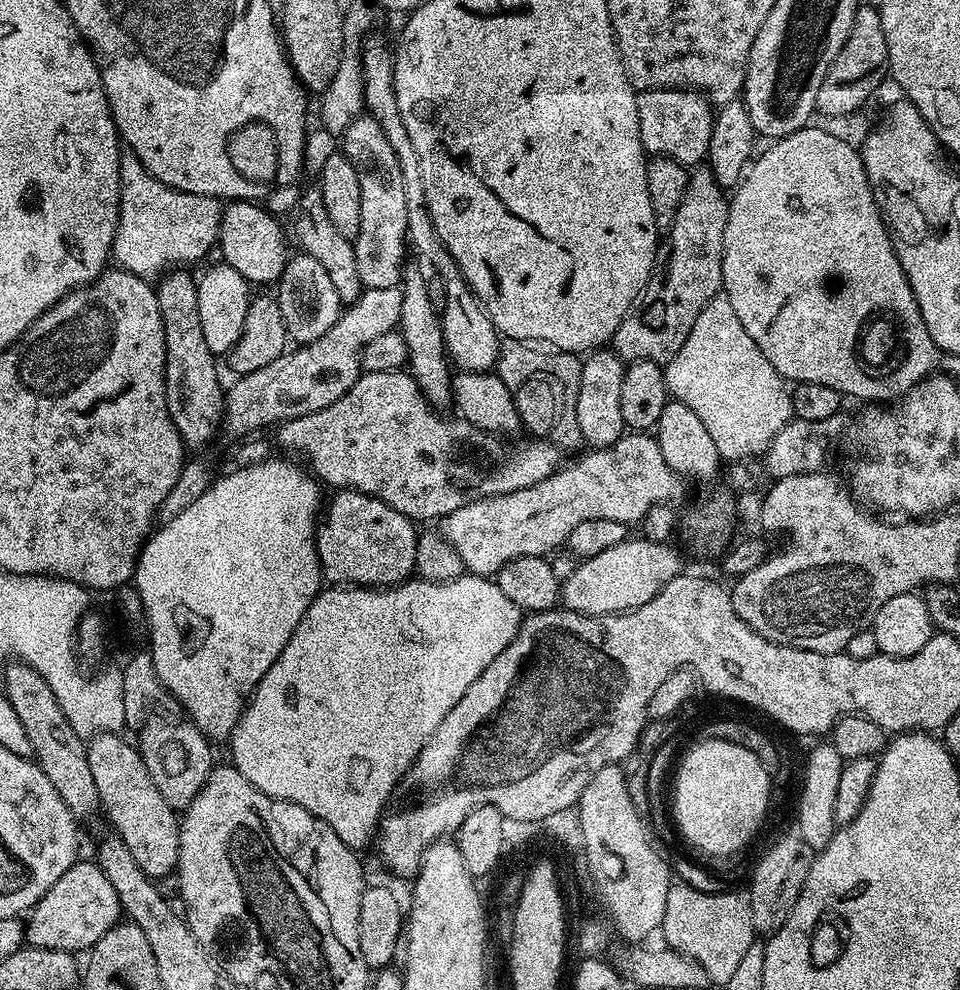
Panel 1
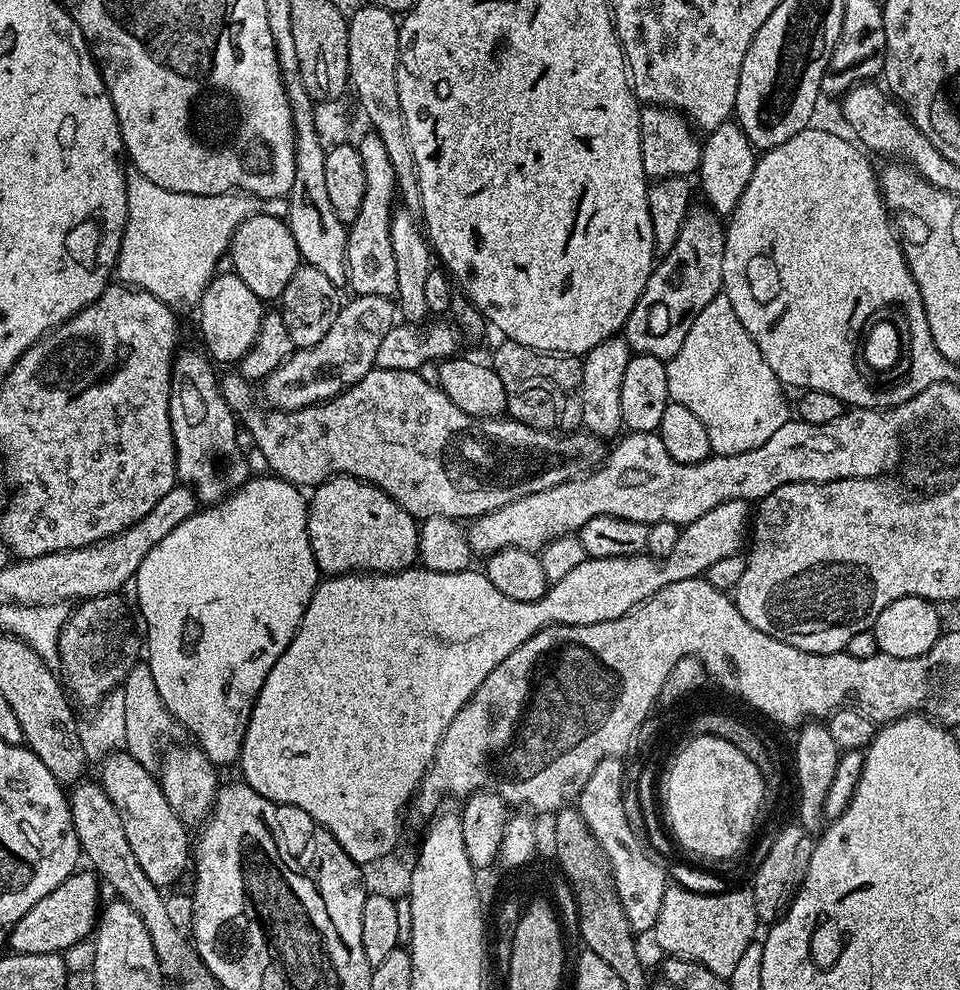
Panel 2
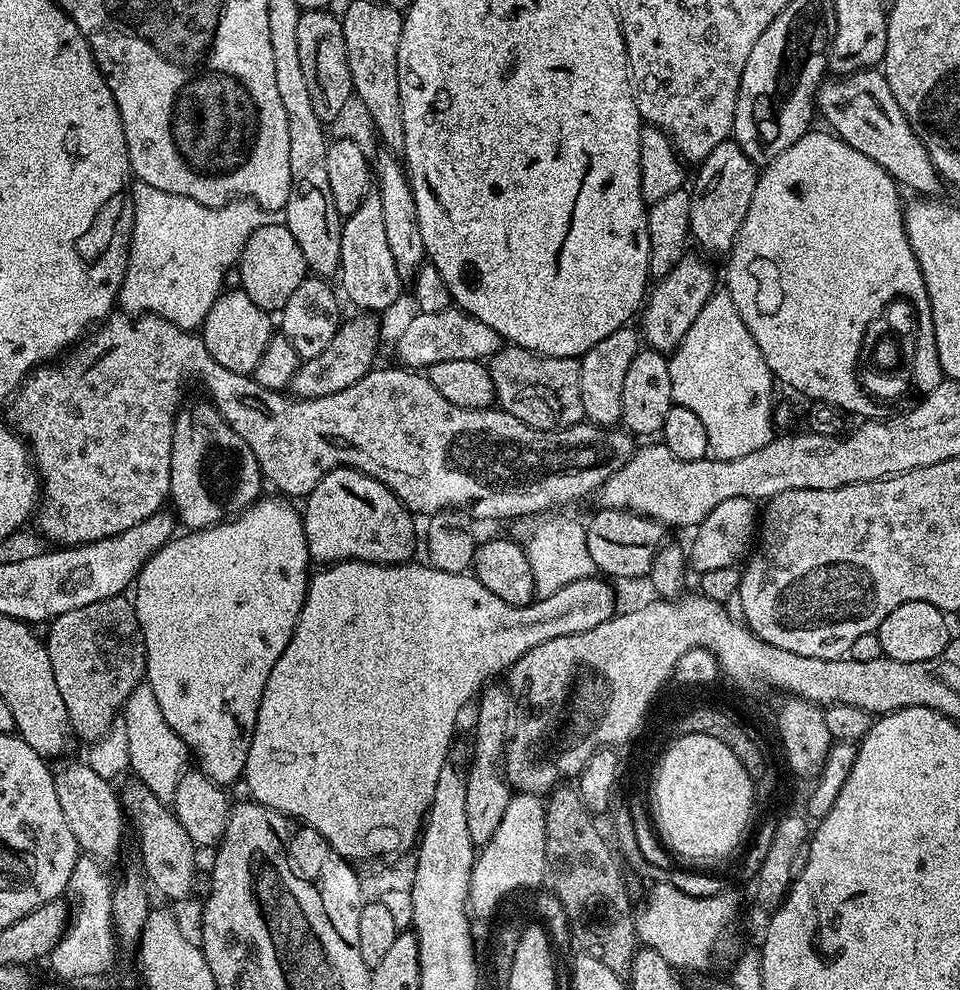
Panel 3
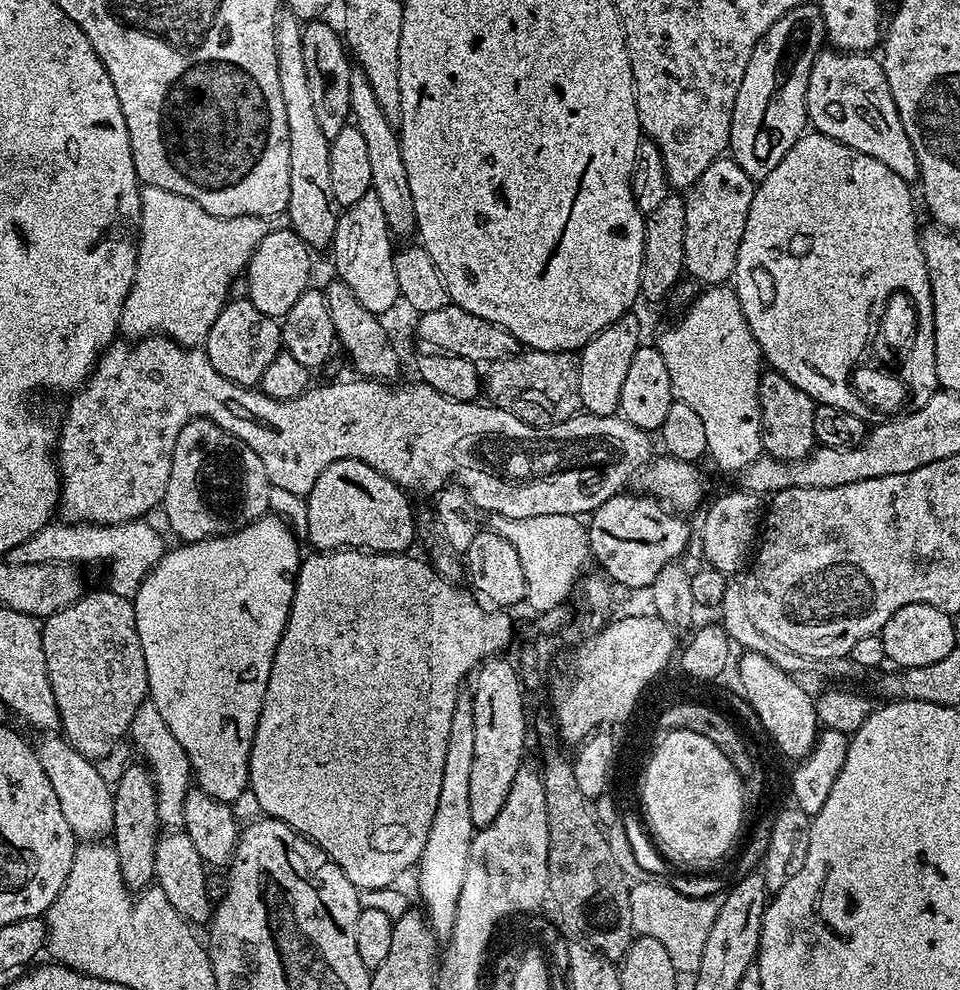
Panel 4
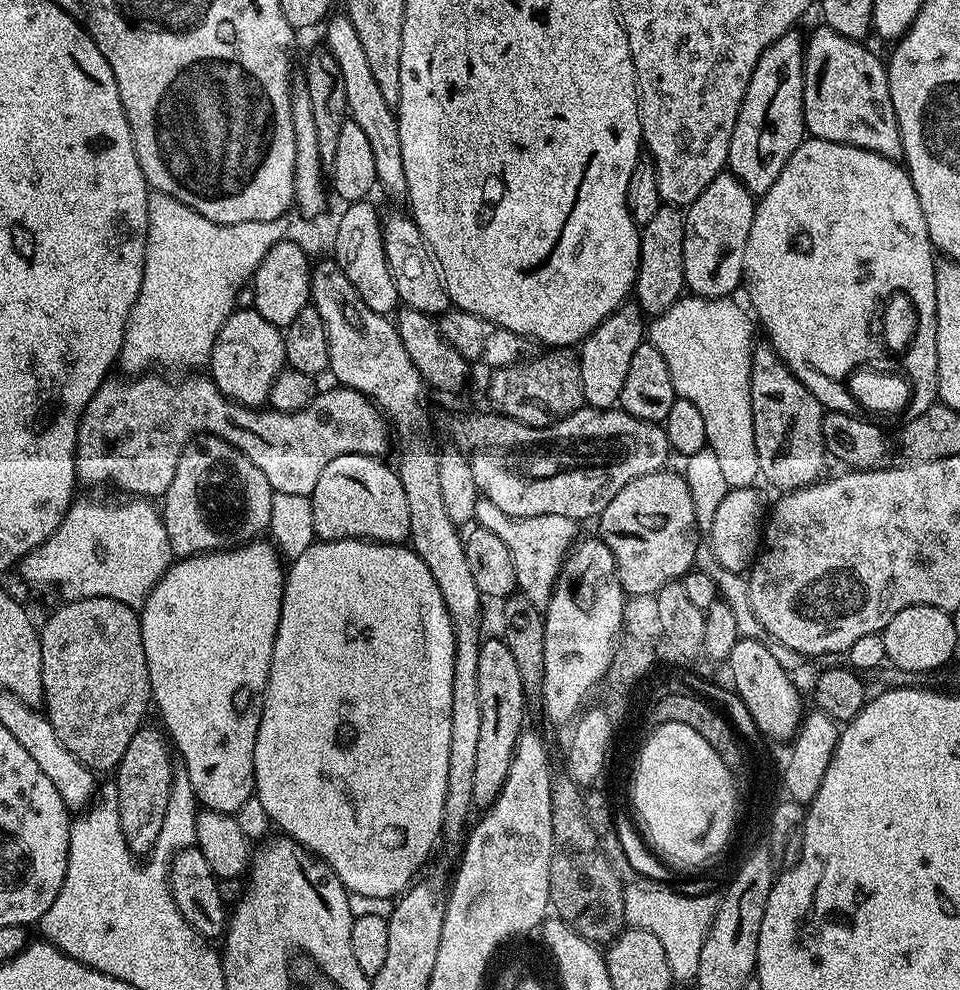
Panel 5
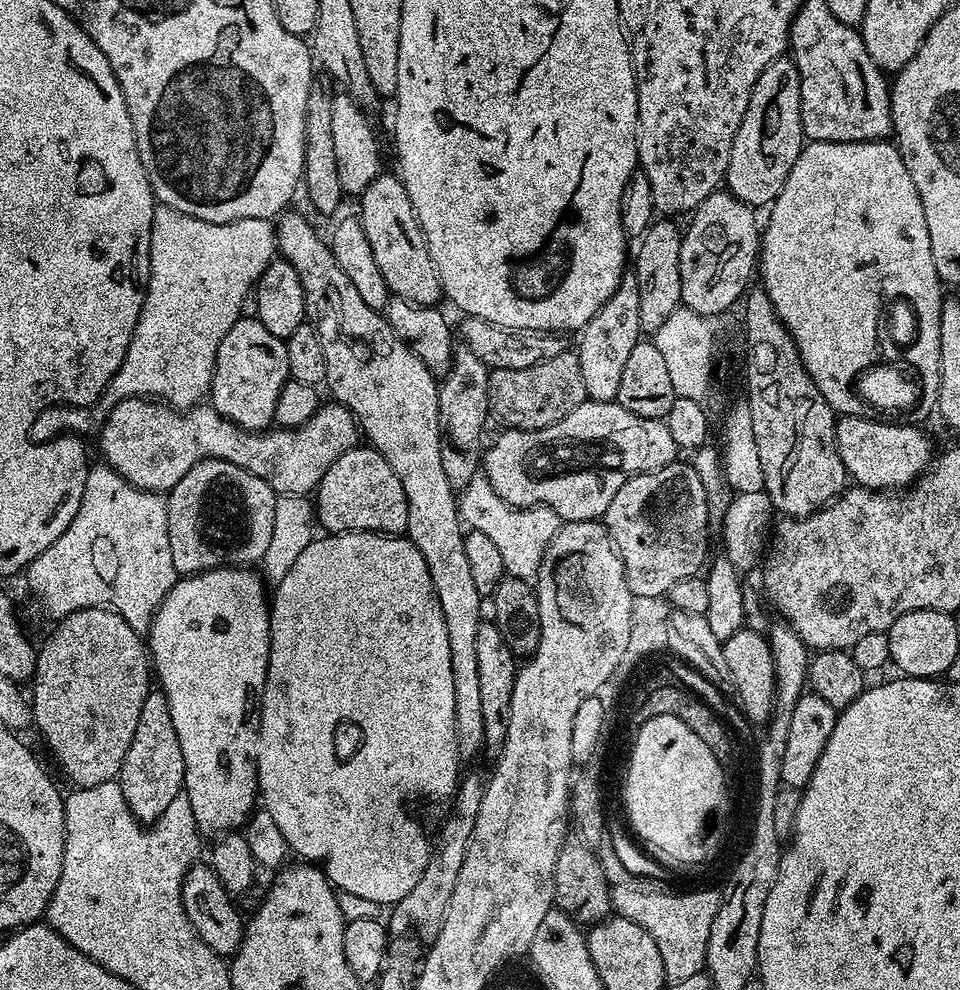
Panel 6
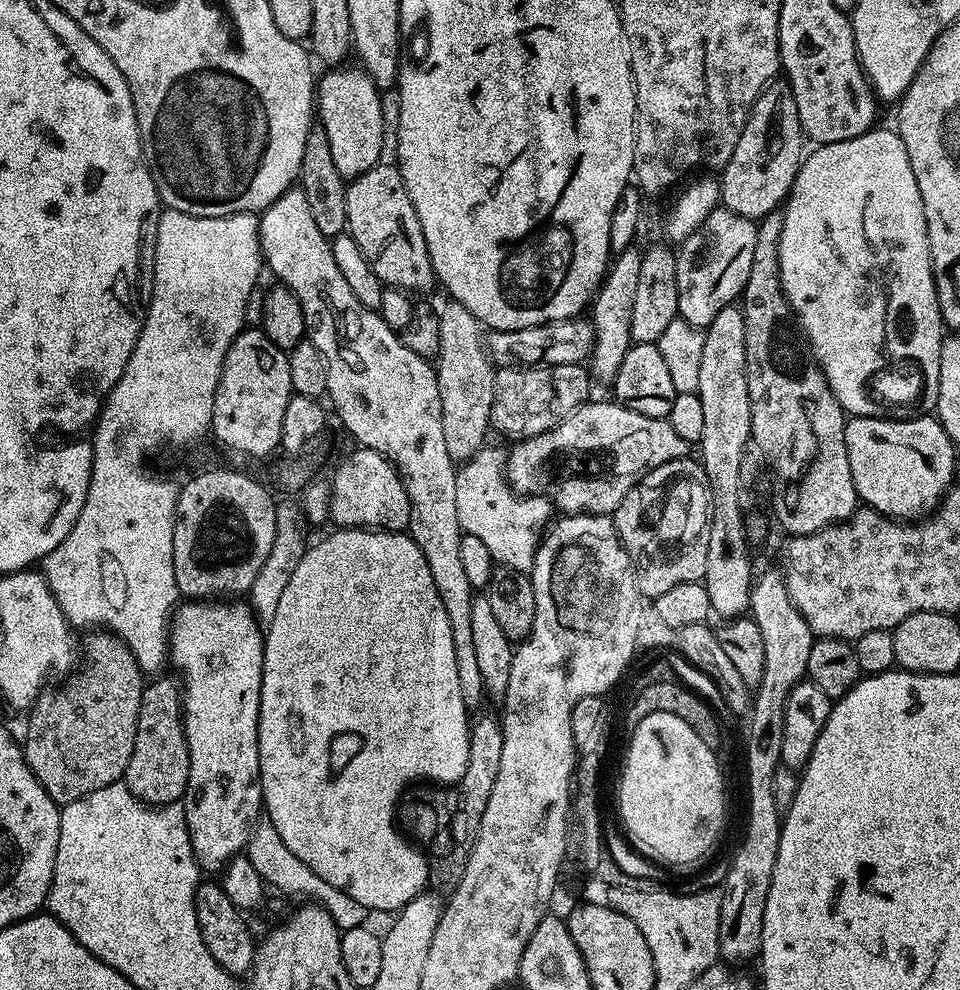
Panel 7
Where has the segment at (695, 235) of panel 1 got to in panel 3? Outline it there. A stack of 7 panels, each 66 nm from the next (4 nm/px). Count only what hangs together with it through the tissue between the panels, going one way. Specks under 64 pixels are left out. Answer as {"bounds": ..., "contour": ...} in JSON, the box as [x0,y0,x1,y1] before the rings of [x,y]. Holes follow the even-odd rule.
{"bounds":[642,254,714,350],"contour":[[[688,254],[678,262],[678,266],[668,276],[663,277],[657,284],[660,285],[656,290],[654,288],[651,291],[642,308],[642,313],[644,312],[642,336],[651,347],[657,350],[671,350],[680,343],[686,330],[702,310],[702,306],[712,297],[714,291],[712,272],[696,261],[692,254]]]}

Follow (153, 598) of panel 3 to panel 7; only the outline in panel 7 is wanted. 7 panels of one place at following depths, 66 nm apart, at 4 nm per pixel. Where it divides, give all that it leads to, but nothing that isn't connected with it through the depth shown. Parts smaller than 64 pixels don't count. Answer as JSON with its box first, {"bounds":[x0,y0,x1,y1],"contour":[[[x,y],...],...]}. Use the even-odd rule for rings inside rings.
{"bounds":[168,602,264,873],"contour":[[[184,602],[173,611],[168,633],[168,655],[170,664],[180,671],[182,681],[182,711],[185,740],[189,748],[189,778],[182,797],[184,821],[190,834],[192,853],[201,869],[219,873],[229,860],[241,855],[247,849],[248,838],[262,812],[264,795],[260,789],[260,755],[258,754],[258,718],[260,717],[260,691],[262,690],[262,662],[264,661],[264,632],[255,612],[247,603],[224,604],[228,602]]]}

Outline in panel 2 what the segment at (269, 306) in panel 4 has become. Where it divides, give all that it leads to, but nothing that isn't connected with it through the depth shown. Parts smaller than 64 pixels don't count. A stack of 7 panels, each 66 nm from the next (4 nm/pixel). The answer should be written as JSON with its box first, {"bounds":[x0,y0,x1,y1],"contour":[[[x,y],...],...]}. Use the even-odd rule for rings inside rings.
{"bounds":[230,214,302,302],"contour":[[[254,214],[236,229],[230,249],[231,260],[233,266],[236,267],[233,268],[235,275],[240,276],[242,282],[246,282],[246,286],[250,286],[250,290],[254,290],[256,297],[265,302],[279,301],[282,293],[290,286],[290,280],[294,278],[296,271],[302,267],[300,251],[287,223],[281,217],[279,220],[276,216],[260,216],[260,214]]]}

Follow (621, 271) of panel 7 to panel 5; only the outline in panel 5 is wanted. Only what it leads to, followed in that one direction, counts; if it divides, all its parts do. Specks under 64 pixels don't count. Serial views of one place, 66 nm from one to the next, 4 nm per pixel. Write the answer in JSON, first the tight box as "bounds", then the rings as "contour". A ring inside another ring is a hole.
{"bounds":[578,302,646,409],"contour":[[[625,302],[613,310],[579,345],[578,359],[584,404],[589,408],[615,409],[620,402],[622,385],[630,371],[630,358],[646,336],[646,317],[639,304]]]}

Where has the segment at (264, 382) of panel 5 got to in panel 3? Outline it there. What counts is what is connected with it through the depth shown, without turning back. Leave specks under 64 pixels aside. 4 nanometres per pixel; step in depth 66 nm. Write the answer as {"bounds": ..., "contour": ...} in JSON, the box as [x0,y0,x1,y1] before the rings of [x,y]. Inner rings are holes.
{"bounds":[202,290,274,374],"contour":[[[242,290],[235,291],[225,291],[218,297],[203,322],[202,339],[208,355],[214,358],[214,362],[218,362],[218,366],[231,372],[252,374],[272,341],[274,320],[269,313],[254,306],[254,302]]]}

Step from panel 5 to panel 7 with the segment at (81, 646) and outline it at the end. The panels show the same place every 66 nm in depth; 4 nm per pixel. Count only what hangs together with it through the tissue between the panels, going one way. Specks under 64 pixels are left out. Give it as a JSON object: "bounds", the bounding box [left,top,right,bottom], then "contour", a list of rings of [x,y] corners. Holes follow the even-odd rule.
{"bounds":[22,630,146,806],"contour":[[[96,630],[92,634],[82,644],[84,669],[80,673],[77,671],[69,684],[64,684],[61,688],[49,687],[36,697],[36,702],[30,709],[32,717],[28,720],[28,733],[24,740],[22,736],[24,761],[28,763],[34,778],[38,778],[46,794],[50,794],[52,801],[61,806],[123,781],[124,771],[134,751],[139,700],[146,685],[145,673],[141,672],[131,650],[118,637],[104,630]]]}

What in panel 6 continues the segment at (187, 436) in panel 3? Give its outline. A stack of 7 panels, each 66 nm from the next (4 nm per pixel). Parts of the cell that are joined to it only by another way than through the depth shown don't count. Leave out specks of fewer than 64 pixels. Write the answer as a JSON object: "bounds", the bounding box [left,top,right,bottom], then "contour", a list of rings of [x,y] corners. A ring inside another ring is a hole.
{"bounds":[166,458,277,576],"contour":[[[209,458],[199,460],[193,468],[186,470],[166,496],[170,554],[174,554],[177,573],[194,576],[197,572],[209,572],[211,568],[259,565],[270,547],[270,537],[274,535],[277,495],[262,478],[250,474],[250,470],[242,466],[234,466],[234,462]]]}

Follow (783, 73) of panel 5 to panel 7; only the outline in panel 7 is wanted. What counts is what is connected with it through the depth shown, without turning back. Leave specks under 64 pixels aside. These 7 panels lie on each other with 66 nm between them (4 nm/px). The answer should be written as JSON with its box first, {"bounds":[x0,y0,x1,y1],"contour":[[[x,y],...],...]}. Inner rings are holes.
{"bounds":[719,78,806,222],"contour":[[[777,78],[761,90],[759,98],[752,107],[752,113],[748,116],[746,126],[738,138],[738,146],[734,146],[730,162],[719,173],[720,204],[734,214],[753,222],[759,222],[771,212],[777,211],[787,200],[788,191],[792,189],[796,172],[800,169],[802,163],[800,147],[803,144],[806,144],[806,140],[800,131],[798,102],[794,102],[794,94],[787,79]]]}

